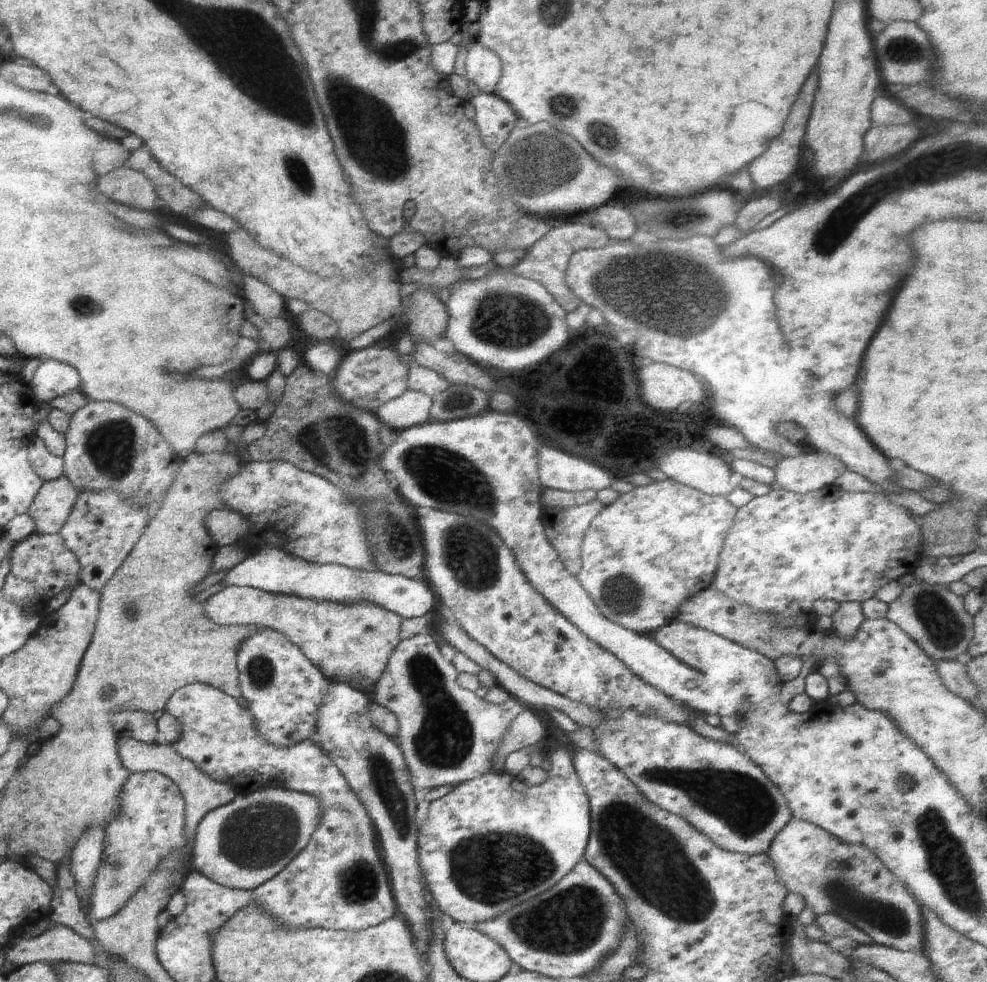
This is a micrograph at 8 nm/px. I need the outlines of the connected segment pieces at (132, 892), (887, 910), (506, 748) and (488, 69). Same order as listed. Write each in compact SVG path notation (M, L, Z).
M158 771L131 773L122 793L121 810L105 828L103 858L92 881L92 892L85 904L87 920L95 924L114 917L134 897L145 881L169 855L182 853L187 846L185 802L174 781Z
M792 817L766 853L787 894L798 894L816 917L836 915L865 932L872 943L923 952L922 913L917 900L867 846L845 843L821 826Z
M525 706L507 730L507 737L504 739L503 746L499 750L497 758L497 772L503 770L504 761L512 751L519 751L528 745L535 745L537 742L545 740L546 730L540 723L538 716Z
M476 39L471 40L465 61L465 77L479 91L494 94L502 74L500 57Z

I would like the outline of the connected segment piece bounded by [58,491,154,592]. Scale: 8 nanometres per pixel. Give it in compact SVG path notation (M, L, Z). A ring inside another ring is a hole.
M116 491L79 492L66 522L58 532L82 564L81 583L101 592L130 556L153 512L148 507L140 509L139 505L131 502L131 498L124 499Z

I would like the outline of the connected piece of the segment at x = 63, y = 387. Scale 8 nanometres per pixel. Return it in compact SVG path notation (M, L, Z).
M43 359L36 368L31 387L42 403L72 393L82 385L79 371L75 367L54 359Z

